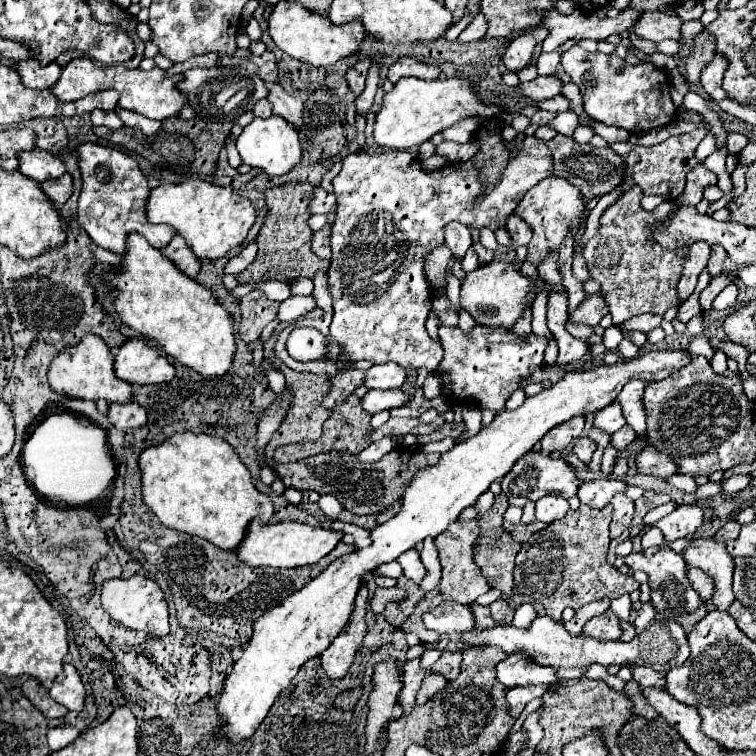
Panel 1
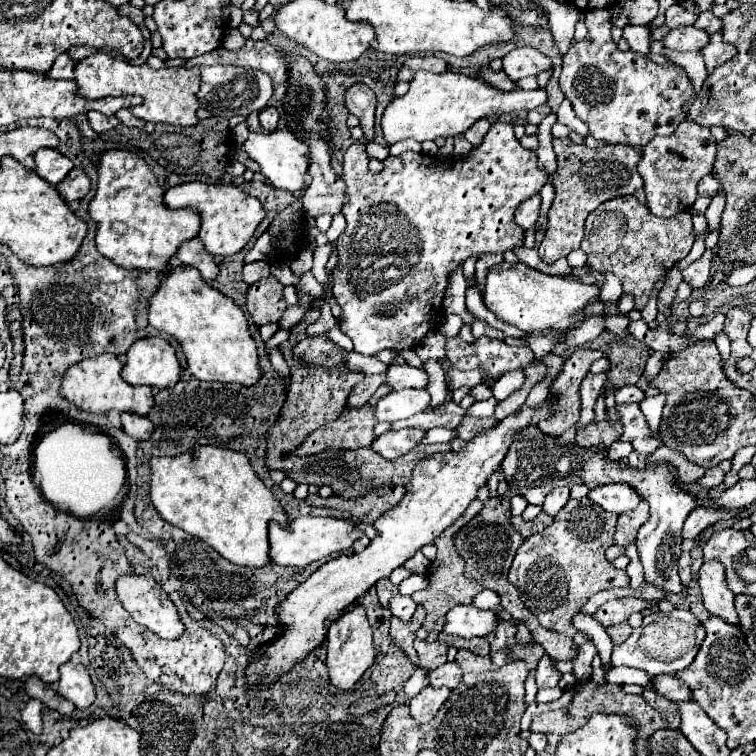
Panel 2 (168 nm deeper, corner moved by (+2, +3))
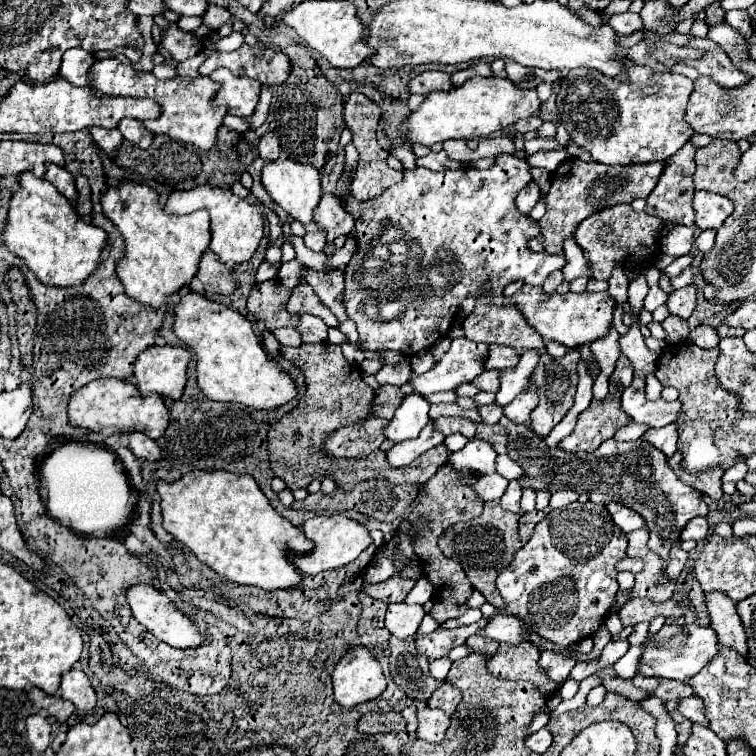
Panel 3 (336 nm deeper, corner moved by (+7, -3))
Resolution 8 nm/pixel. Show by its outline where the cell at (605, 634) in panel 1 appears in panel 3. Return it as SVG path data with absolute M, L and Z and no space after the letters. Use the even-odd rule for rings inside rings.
M634 598L628 600L622 610L618 612L620 622L624 626L634 626L638 622L650 622L654 616L666 616L666 618L678 618L684 612L680 610L678 602L674 598L666 600L666 602L652 602L652 600L642 600L642 598Z

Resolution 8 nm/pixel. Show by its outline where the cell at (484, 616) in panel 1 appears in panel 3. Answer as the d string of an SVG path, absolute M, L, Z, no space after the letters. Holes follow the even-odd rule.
M526 642L526 644L500 644L498 652L488 660L488 668L492 676L506 678L506 680L530 680L542 694L552 694L560 688L560 684L546 678L544 672L536 668L540 654L538 650Z

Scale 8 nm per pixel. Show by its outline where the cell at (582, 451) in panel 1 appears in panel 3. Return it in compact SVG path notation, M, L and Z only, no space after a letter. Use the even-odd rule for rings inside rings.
M620 394L606 396L604 400L592 400L590 406L578 414L576 426L570 436L566 436L558 446L568 452L594 452L604 440L610 440L618 428L626 426L630 422L630 416L620 408Z

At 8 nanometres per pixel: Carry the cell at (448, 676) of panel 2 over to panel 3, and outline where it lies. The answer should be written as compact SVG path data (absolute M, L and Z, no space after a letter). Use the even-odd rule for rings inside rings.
M444 680L442 688L436 688L434 696L430 696L428 706L430 708L440 708L450 716L456 710L460 700L462 700L462 692L458 692L458 688L454 688L448 680Z

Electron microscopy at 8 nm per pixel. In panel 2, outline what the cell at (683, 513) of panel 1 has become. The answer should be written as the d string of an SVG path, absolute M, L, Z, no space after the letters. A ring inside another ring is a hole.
M748 507L741 510L719 510L719 508L697 508L687 516L687 522L683 526L683 538L691 538L695 540L705 528L721 522L721 520L729 520L735 516L741 516Z

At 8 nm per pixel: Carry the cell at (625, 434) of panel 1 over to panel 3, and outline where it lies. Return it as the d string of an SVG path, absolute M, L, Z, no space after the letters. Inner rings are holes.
M662 426L662 428L650 428L644 432L642 440L646 440L648 444L654 444L654 448L658 448L660 452L664 452L668 458L678 450L676 442L678 442L678 434L676 434L676 426Z

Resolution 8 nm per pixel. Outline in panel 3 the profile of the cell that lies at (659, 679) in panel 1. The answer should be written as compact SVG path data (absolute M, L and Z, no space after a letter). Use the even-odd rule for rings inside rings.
M690 696L690 698L682 698L678 700L678 710L682 712L682 716L686 716L690 722L700 722L700 724L708 724L704 718L704 704L698 696Z

